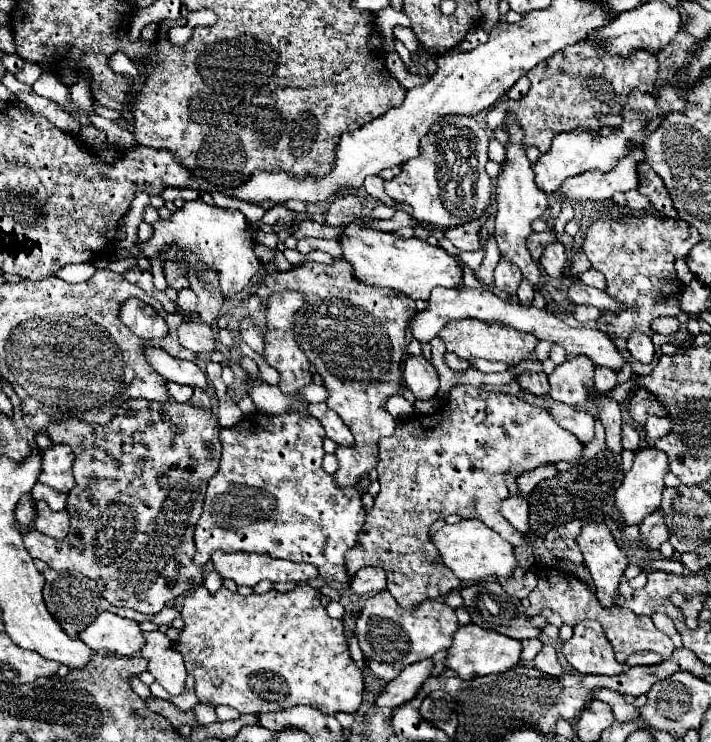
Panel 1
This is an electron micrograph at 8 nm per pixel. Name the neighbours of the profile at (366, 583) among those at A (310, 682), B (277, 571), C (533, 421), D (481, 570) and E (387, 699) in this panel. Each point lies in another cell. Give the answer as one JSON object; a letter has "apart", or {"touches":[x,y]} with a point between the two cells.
{"A":"apart","B":"apart","C":{"touches":[377,567]},"D":"apart","E":"apart"}

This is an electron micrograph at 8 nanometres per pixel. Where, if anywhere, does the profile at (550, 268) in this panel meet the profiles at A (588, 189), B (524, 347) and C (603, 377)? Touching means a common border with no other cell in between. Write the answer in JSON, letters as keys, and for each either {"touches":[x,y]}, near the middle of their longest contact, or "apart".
{"A":"apart","B":"apart","C":"apart"}

